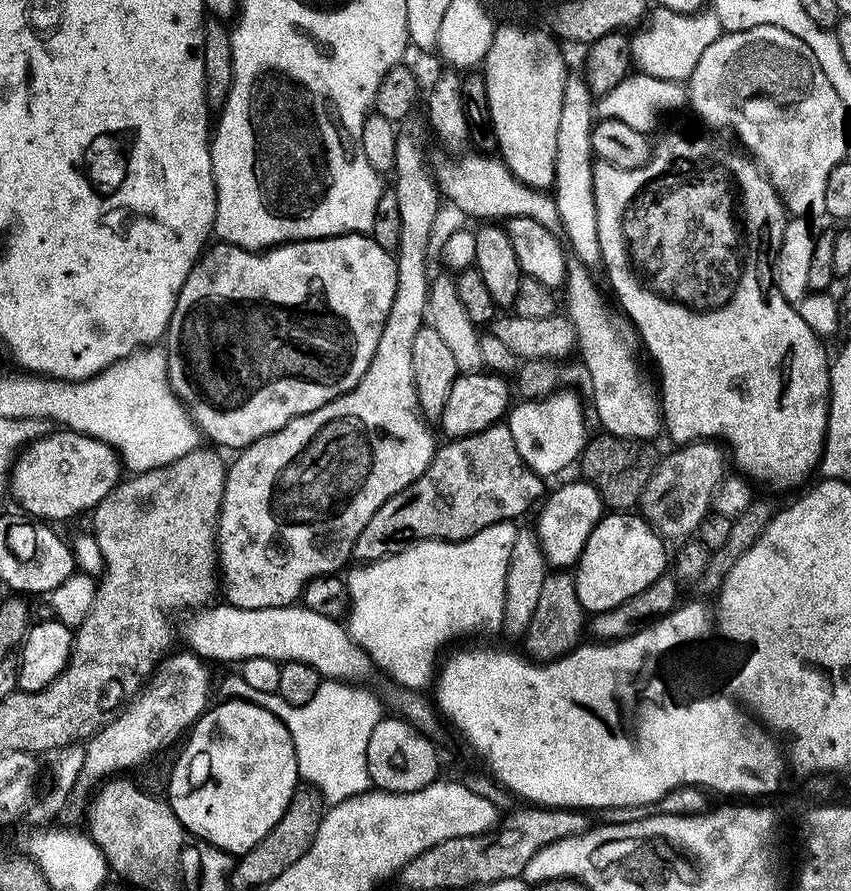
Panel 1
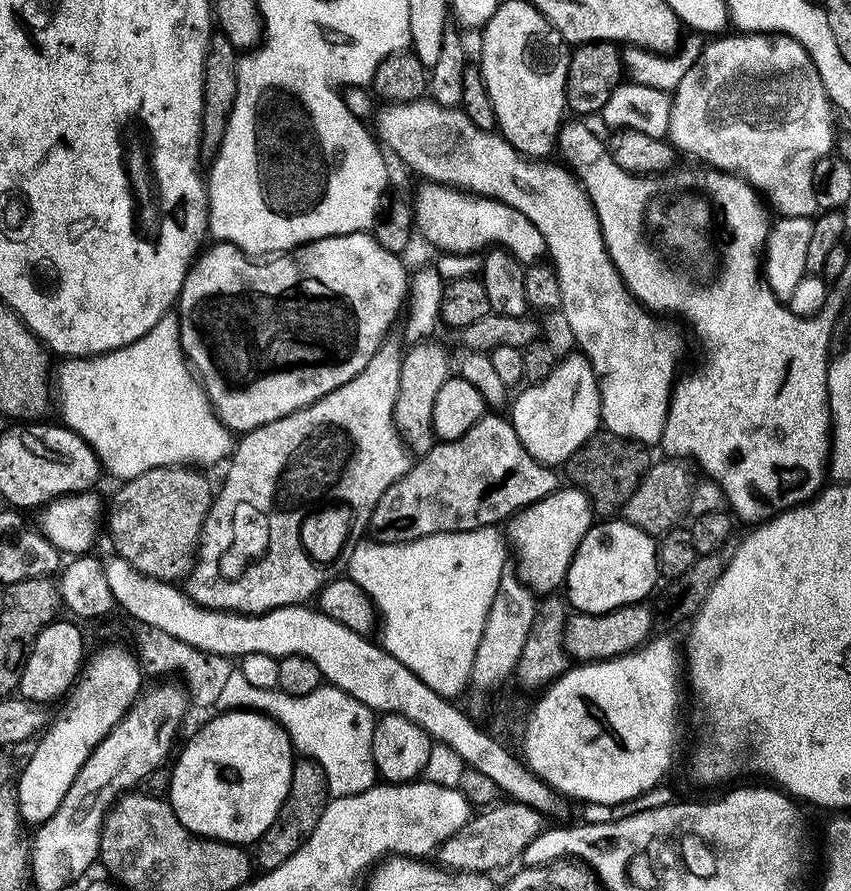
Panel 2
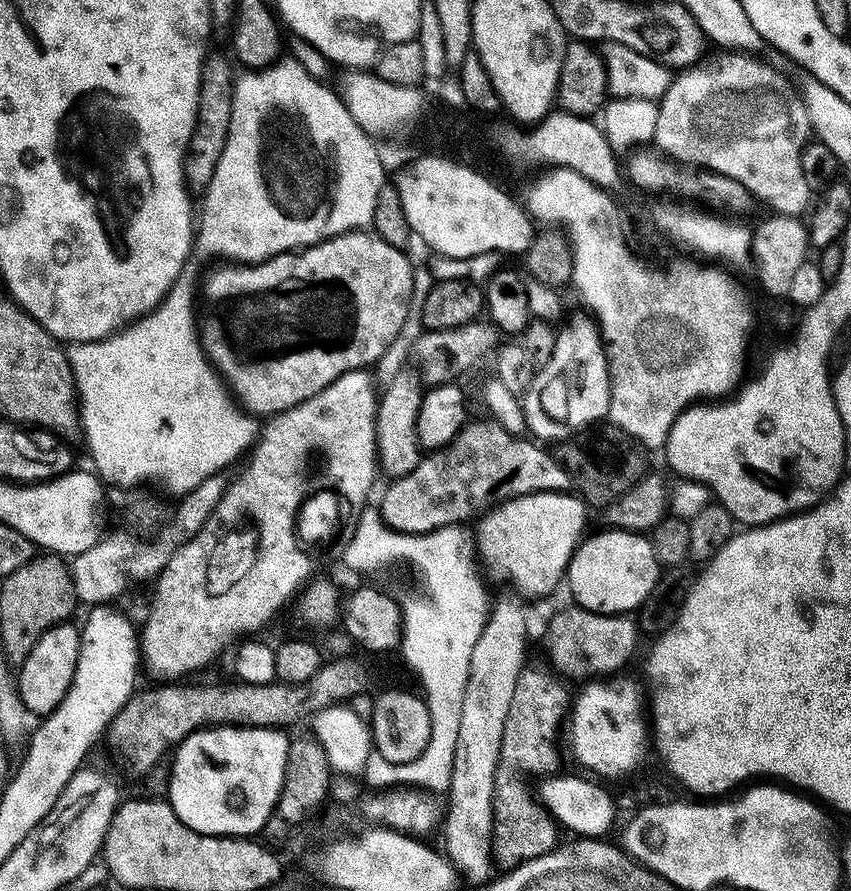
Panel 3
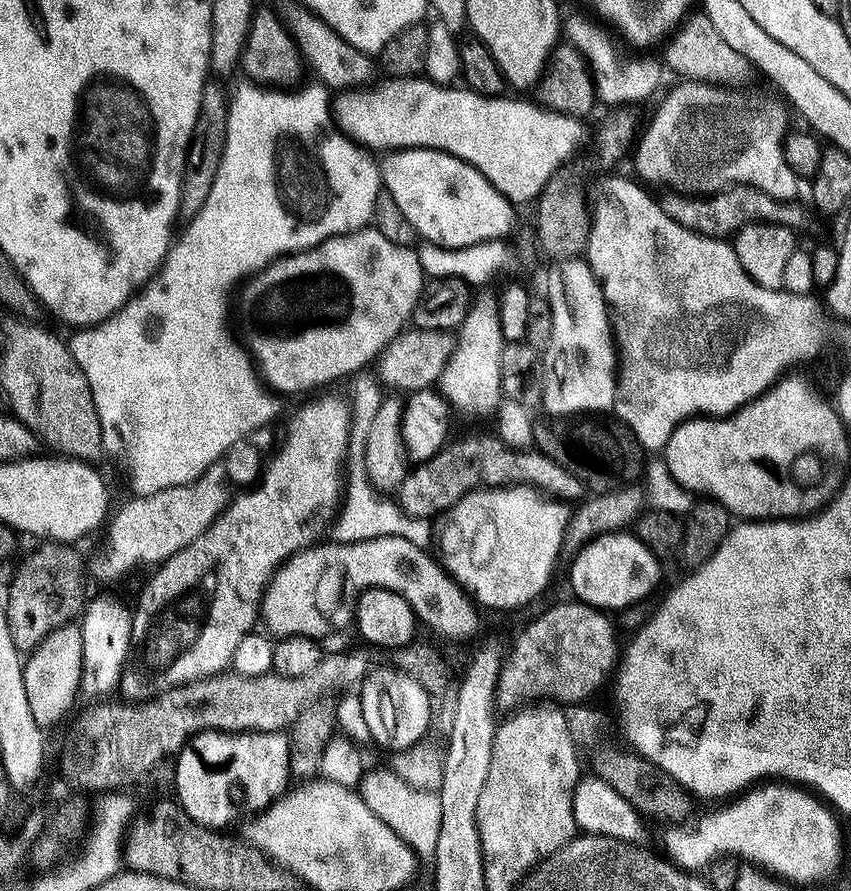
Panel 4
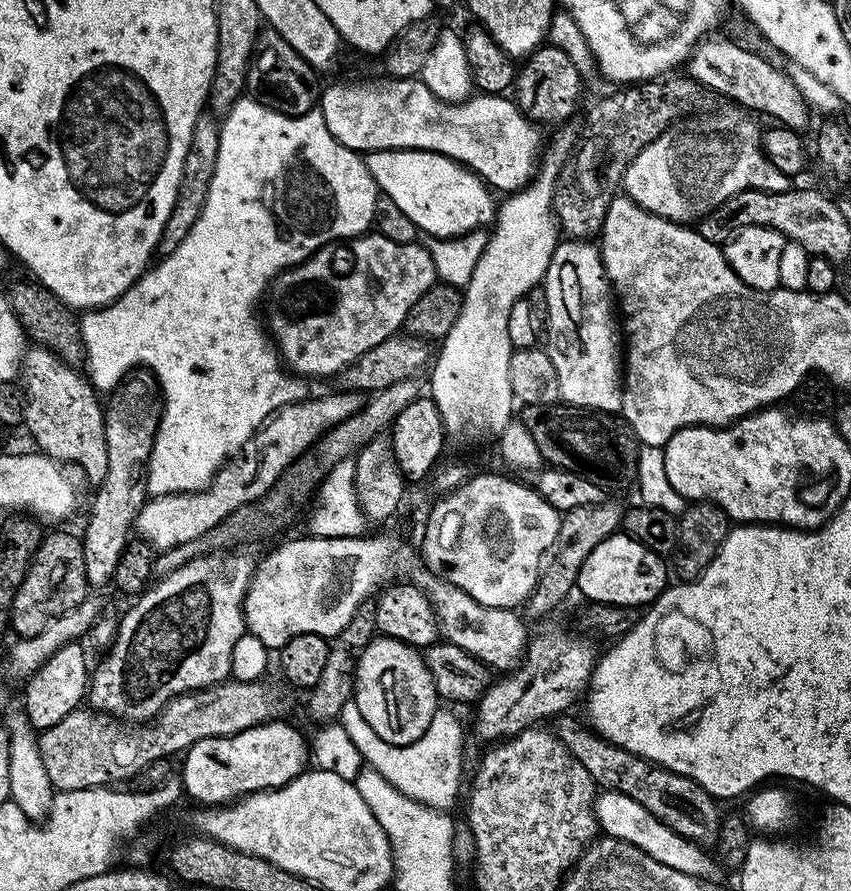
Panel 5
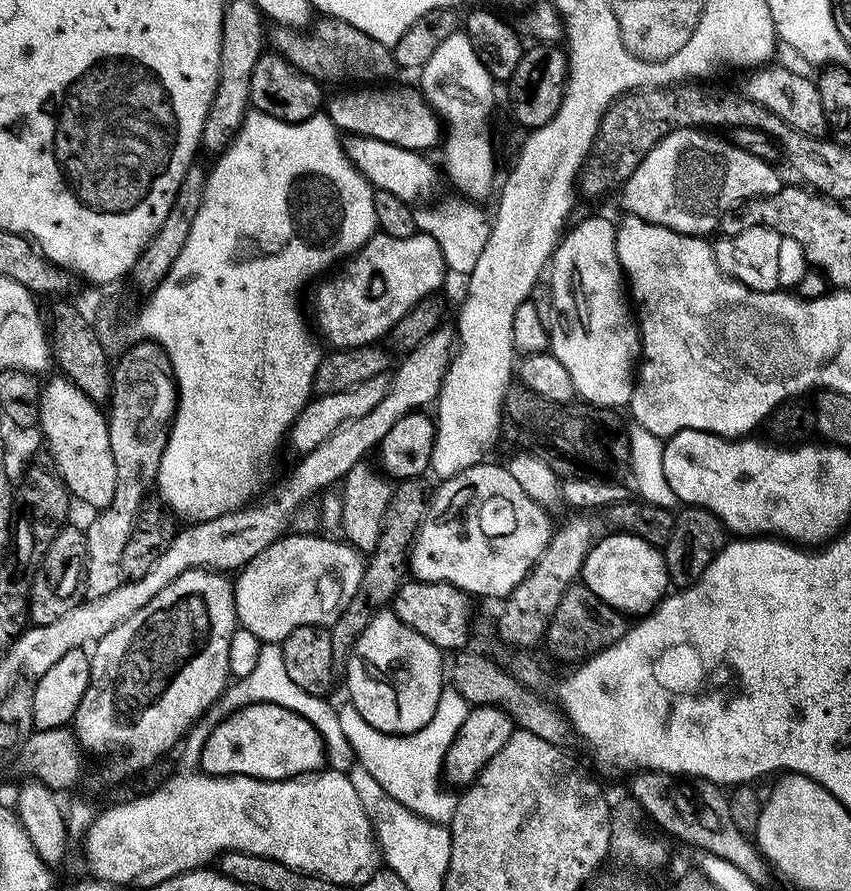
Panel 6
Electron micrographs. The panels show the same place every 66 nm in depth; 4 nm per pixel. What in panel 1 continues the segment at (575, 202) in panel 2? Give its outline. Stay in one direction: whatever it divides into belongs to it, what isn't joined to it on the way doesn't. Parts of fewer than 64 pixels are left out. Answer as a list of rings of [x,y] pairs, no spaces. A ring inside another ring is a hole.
[[[464,156],[453,164],[444,164],[440,169],[437,167],[434,175],[441,193],[447,199],[449,196],[468,216],[484,216],[480,218],[492,222],[499,221],[499,216],[525,216],[555,229],[558,224],[555,199],[547,191],[529,188],[517,180],[503,160],[492,156]],[[584,266],[567,269],[566,291],[568,290],[568,309],[566,315],[572,321],[576,331],[578,356],[584,359],[584,368],[588,371],[588,380],[592,383],[592,408],[600,419],[607,435],[618,436],[622,440],[651,441],[652,435],[662,424],[658,413],[658,404],[644,389],[628,352],[622,341],[616,337],[612,324],[608,321],[608,312],[594,281],[588,277],[589,269]]]

